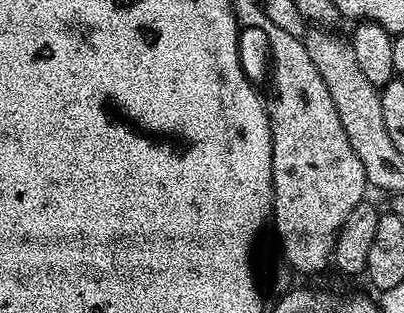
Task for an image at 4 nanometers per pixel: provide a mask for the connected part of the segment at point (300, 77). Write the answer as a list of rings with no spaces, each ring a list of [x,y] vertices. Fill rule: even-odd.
[[[253,20],[252,31],[257,34],[265,35],[265,40],[269,43],[269,56],[273,59],[273,73],[269,76],[269,96],[267,92],[267,107],[269,109],[269,125],[271,126],[271,142],[273,143],[273,153],[271,154],[271,166],[273,167],[273,215],[271,217],[272,227],[277,227],[277,240],[281,243],[280,255],[286,260],[293,269],[294,273],[301,272],[321,272],[325,267],[330,267],[333,259],[333,247],[337,241],[337,231],[347,222],[347,214],[359,206],[359,202],[366,199],[367,181],[363,162],[351,150],[351,142],[347,142],[347,134],[343,130],[343,122],[339,122],[339,114],[335,114],[335,102],[331,102],[331,94],[327,91],[327,86],[323,83],[323,78],[319,75],[319,70],[315,70],[315,62],[311,62],[311,54],[307,54],[302,37],[286,34],[284,30],[279,30],[275,22],[265,24],[265,20]]]

